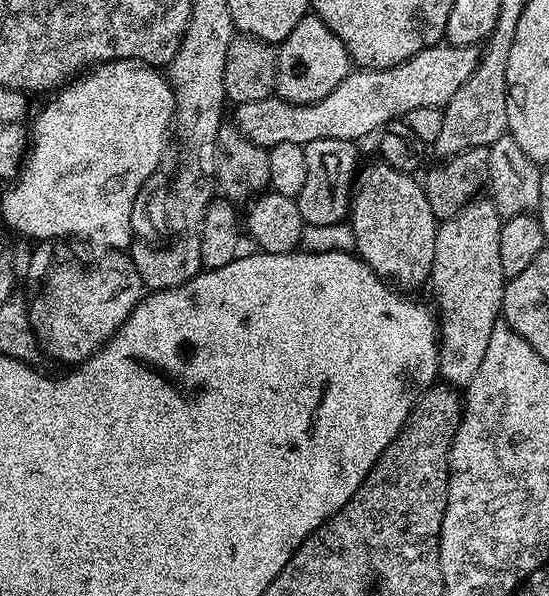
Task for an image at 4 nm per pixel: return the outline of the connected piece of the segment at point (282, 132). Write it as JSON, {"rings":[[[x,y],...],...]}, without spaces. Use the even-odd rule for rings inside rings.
{"rings":[[[440,42],[392,68],[352,70],[325,98],[311,104],[293,104],[272,94],[261,102],[234,105],[233,123],[249,142],[268,150],[281,146],[281,142],[305,145],[321,138],[359,142],[362,136],[378,133],[392,120],[406,118],[409,110],[417,110],[417,106],[443,108],[465,86],[480,55],[475,46],[458,48],[456,44]]]}

